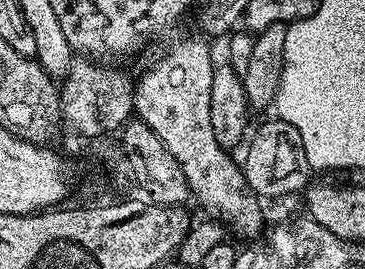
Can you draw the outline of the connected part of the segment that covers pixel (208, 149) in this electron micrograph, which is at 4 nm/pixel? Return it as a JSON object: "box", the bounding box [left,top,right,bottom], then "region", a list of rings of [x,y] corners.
{"box":[132,37,263,241],"region":[[[184,37],[174,42],[168,53],[162,54],[141,75],[140,82],[137,80],[134,85],[132,108],[135,116],[166,143],[166,151],[178,160],[185,172],[189,194],[207,212],[205,214],[212,219],[225,216],[230,229],[252,241],[263,234],[263,202],[250,188],[239,162],[231,158],[229,150],[221,147],[214,135],[210,123],[214,60],[208,54],[209,42],[200,37]]]}

